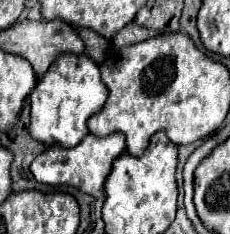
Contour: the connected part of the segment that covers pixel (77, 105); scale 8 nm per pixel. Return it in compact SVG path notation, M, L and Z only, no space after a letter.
M62 54L56 64L44 74L44 78L36 84L30 94L32 102L32 122L30 134L34 140L52 146L58 144L62 148L76 146L88 134L88 118L94 116L106 102L108 88L100 80L98 64L86 54Z

